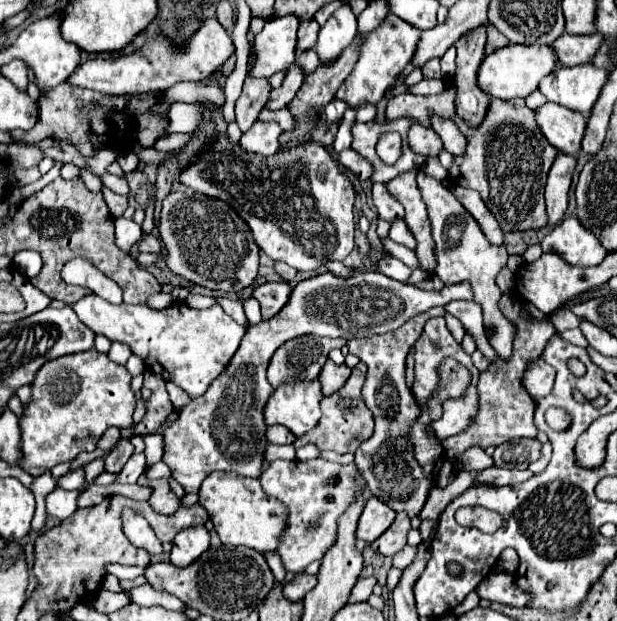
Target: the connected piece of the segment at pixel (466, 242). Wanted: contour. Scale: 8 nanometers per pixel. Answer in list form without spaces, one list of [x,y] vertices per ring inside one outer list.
[[[423,172],[417,174],[417,182],[419,182],[419,190],[423,194],[423,200],[427,204],[429,210],[429,220],[431,220],[431,230],[433,230],[433,240],[437,244],[437,268],[435,274],[443,280],[443,284],[461,284],[467,282],[471,284],[473,292],[477,292],[477,304],[483,310],[483,324],[485,330],[489,332],[489,344],[495,348],[495,352],[501,358],[509,358],[511,356],[511,342],[515,336],[515,328],[513,324],[501,314],[501,310],[497,308],[497,302],[501,298],[501,292],[495,284],[495,276],[499,274],[499,270],[505,266],[509,254],[505,250],[505,246],[493,246],[487,242],[487,238],[483,236],[479,224],[475,222],[475,218],[465,212],[465,208],[459,204],[459,200],[453,196],[453,192],[449,188],[445,188],[441,182],[425,176]]]

